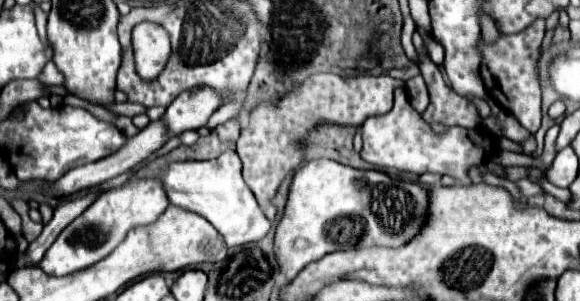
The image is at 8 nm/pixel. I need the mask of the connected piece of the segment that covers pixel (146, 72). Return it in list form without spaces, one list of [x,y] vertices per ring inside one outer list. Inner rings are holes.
[[[142,22],[132,32],[136,72],[142,78],[156,78],[170,56],[168,32],[160,24]]]

